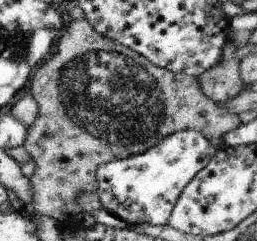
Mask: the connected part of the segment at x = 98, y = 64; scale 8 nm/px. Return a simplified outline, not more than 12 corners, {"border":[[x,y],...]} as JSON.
{"border":[[69,18],[36,68],[28,211],[71,221],[100,165],[238,114]]}

